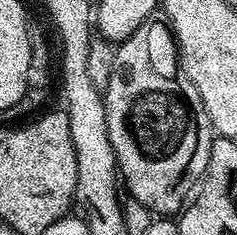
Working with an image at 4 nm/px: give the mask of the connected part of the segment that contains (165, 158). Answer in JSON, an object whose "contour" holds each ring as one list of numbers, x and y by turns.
{"contour":[[162,18,146,19,129,38,122,40,115,47,112,76,109,77,103,104,105,121,109,125,109,141,113,141,126,194,128,191,131,194,128,196,134,202,145,205,145,209,149,209,156,216,178,216,188,202,197,181,202,180,203,172,207,169,213,128,209,113,205,113,201,93,197,93,195,86,181,74,175,32]]}

